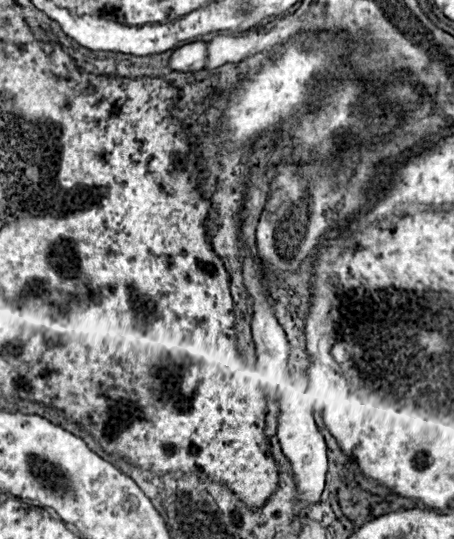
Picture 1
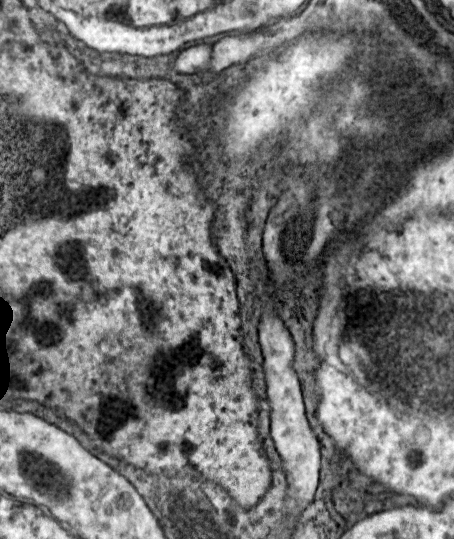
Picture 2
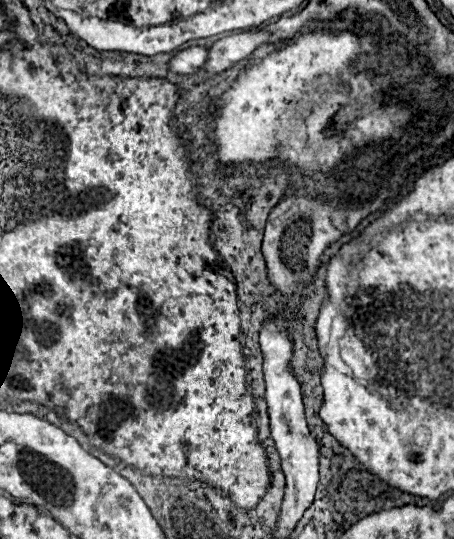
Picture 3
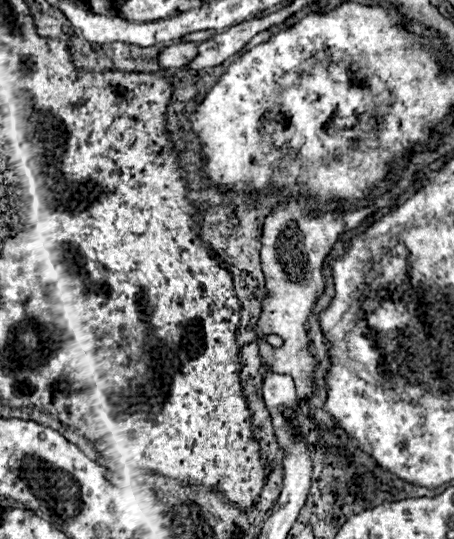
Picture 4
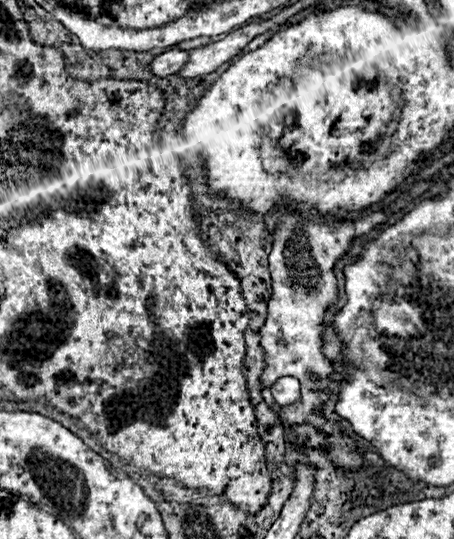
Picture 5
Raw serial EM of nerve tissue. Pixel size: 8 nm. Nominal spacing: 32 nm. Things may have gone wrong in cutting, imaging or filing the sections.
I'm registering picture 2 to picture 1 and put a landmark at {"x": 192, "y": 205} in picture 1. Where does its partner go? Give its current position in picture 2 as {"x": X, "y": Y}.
{"x": 198, "y": 207}

